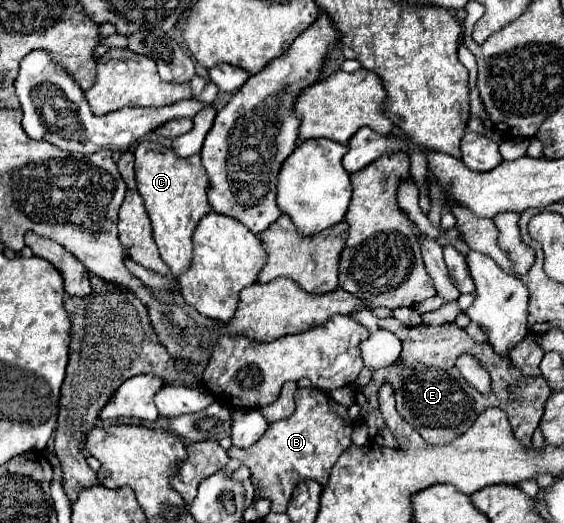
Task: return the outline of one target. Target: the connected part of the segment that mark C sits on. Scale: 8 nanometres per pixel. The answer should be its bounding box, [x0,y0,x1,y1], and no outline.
[135,140,211,276]

